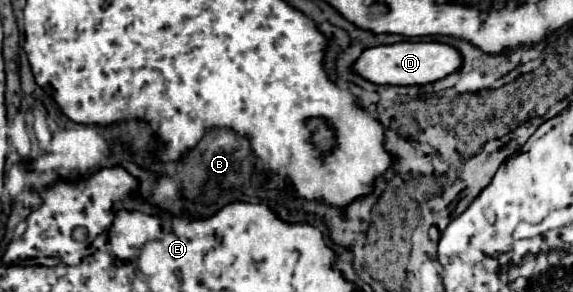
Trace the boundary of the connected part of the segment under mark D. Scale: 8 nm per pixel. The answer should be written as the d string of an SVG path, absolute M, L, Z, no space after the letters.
M397 42L385 46L365 48L361 56L351 66L351 72L373 84L391 84L391 86L411 86L411 84L429 84L445 78L461 66L461 54L449 44L441 42Z

